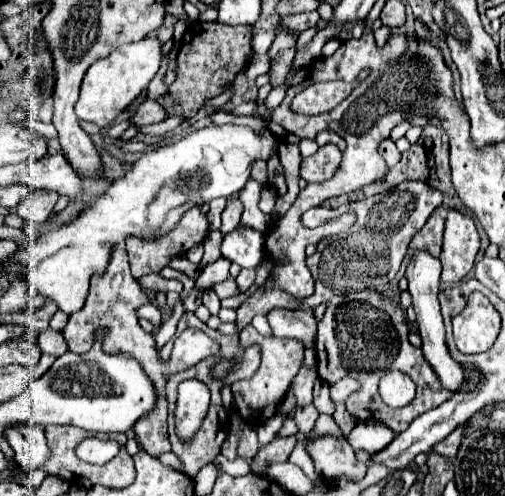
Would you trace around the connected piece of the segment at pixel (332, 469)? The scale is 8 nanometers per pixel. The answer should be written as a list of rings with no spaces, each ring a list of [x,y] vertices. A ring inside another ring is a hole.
[[[320,436],[306,444],[306,450],[314,462],[318,476],[350,476],[352,480],[360,480],[366,474],[366,466],[360,464],[354,456],[352,446],[344,436]]]

